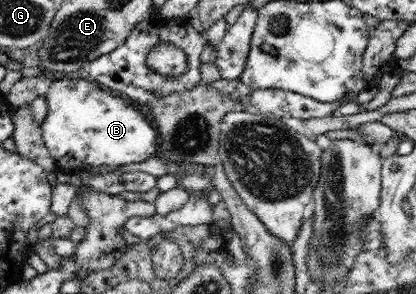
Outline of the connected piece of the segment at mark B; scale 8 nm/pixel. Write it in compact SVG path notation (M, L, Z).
M84 74L54 78L45 97L48 111L39 127L57 168L81 173L90 167L118 167L157 156L159 134L146 115L121 95L110 94Z

